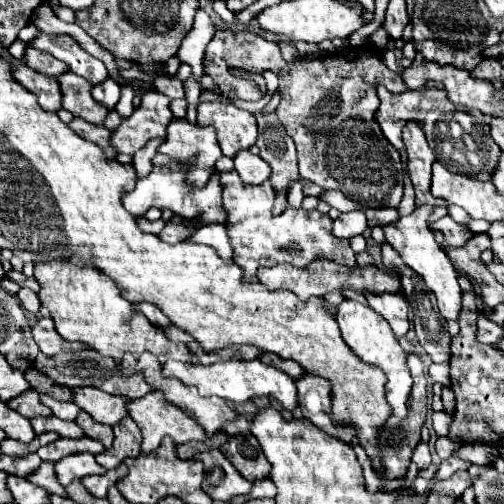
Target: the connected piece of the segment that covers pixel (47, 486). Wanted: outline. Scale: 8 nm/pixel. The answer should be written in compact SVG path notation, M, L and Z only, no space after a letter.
M42 462L30 476L28 480L36 486L42 486L46 492L50 494L58 494L58 496L66 496L66 490L64 486L58 482L56 478L56 472L54 472L54 464L50 462Z

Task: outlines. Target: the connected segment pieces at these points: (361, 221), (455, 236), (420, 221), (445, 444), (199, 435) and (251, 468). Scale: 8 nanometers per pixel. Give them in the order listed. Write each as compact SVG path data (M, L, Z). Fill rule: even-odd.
M362 210L340 214L334 220L334 236L338 238L352 238L356 234L364 234L366 228L368 224L366 224L366 216Z
M450 216L440 218L440 220L431 223L429 227L432 230L442 232L442 234L444 234L444 238L446 238L446 242L448 242L448 244L452 244L452 246L462 246L466 240L470 240L470 238L472 238L472 234L470 234L464 226L456 224Z
M420 206L416 208L410 216L406 218L400 218L396 224L390 224L390 226L382 226L390 246L402 256L404 264L410 266L414 272L418 272L426 286L434 292L436 300L438 300L438 308L440 308L440 314L444 320L458 320L460 316L460 286L458 286L458 274L456 270L452 268L448 256L444 254L444 250L438 246L438 242L434 240L434 234L430 232L428 228L428 216L430 216L432 208L430 206Z
M442 436L442 438L436 440L436 452L438 452L438 456L440 456L442 460L446 460L448 456L452 456L452 452L460 450L460 446L462 446L462 444L454 444L454 440L450 440L448 436Z
M150 392L146 394L144 398L138 398L138 400L130 400L126 404L128 408L128 414L130 418L138 424L138 428L142 430L142 444L140 444L140 450L142 452L152 452L158 448L160 440L164 436L170 436L176 444L184 444L184 442L190 442L190 440L196 440L196 442L202 442L206 440L206 434L204 434L204 428L192 418L192 416L186 416L186 412L182 412L182 408L170 404L162 392Z
M246 434L242 438L232 436L226 444L222 444L220 452L236 466L236 470L250 482L268 478L270 474L270 462L266 460L258 440L252 434Z

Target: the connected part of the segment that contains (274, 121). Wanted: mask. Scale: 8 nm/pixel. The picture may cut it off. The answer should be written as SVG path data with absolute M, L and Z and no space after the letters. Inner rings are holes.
M258 112L258 128L260 132L258 132L256 146L260 148L260 158L268 162L268 166L272 168L270 184L278 192L278 200L274 202L274 208L272 208L276 216L288 208L286 194L292 182L300 178L298 166L296 166L296 148L274 112L272 114Z

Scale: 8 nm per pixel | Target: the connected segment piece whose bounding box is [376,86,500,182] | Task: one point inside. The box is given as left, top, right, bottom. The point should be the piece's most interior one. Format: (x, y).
(461, 142)

